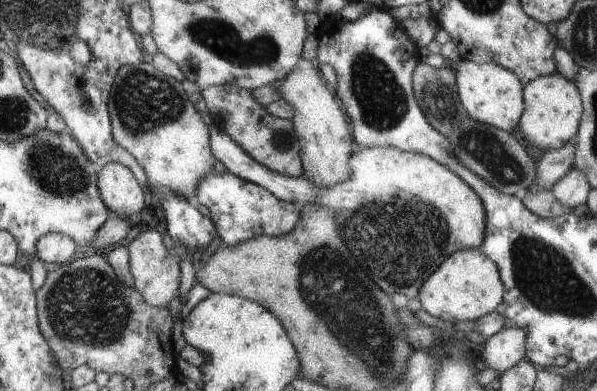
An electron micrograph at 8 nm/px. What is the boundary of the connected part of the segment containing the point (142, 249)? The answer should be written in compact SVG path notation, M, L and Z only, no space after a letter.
M154 229L138 234L125 247L129 255L129 268L134 280L133 288L152 307L161 308L168 305L172 297L178 295L180 270L178 261L168 255L162 244L162 235Z

